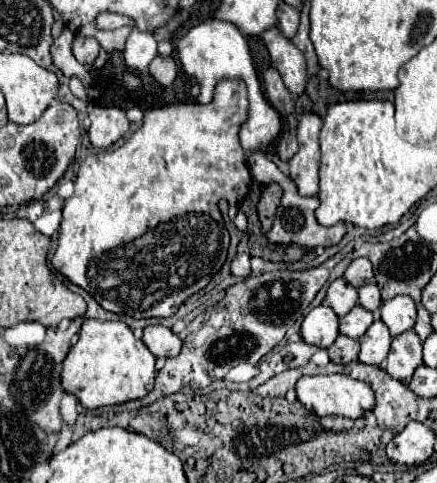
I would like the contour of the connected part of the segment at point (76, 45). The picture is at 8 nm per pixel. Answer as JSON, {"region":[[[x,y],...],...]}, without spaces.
{"region":[[[76,37],[74,43],[72,43],[72,53],[74,57],[82,63],[82,65],[92,65],[94,59],[98,57],[98,51],[100,51],[100,45],[98,41],[90,39],[90,37]]]}

